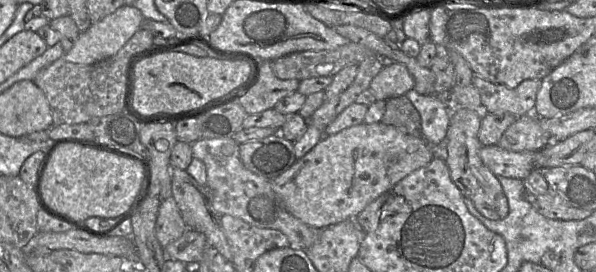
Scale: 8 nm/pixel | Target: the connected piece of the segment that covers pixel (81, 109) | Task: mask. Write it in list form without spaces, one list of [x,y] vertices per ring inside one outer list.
[[[139,29],[114,56],[95,64],[75,64],[63,57],[40,70],[33,82],[43,91],[49,103],[53,125],[88,123],[96,117],[104,117],[124,111],[126,97],[125,67],[129,58],[153,45],[154,36],[147,30]]]

